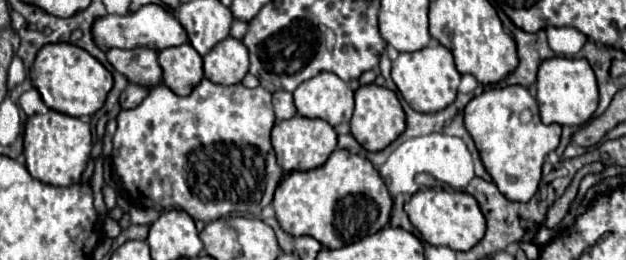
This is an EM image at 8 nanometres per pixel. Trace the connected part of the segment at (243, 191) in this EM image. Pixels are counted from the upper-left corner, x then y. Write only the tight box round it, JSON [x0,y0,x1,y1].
[111,80,283,222]

